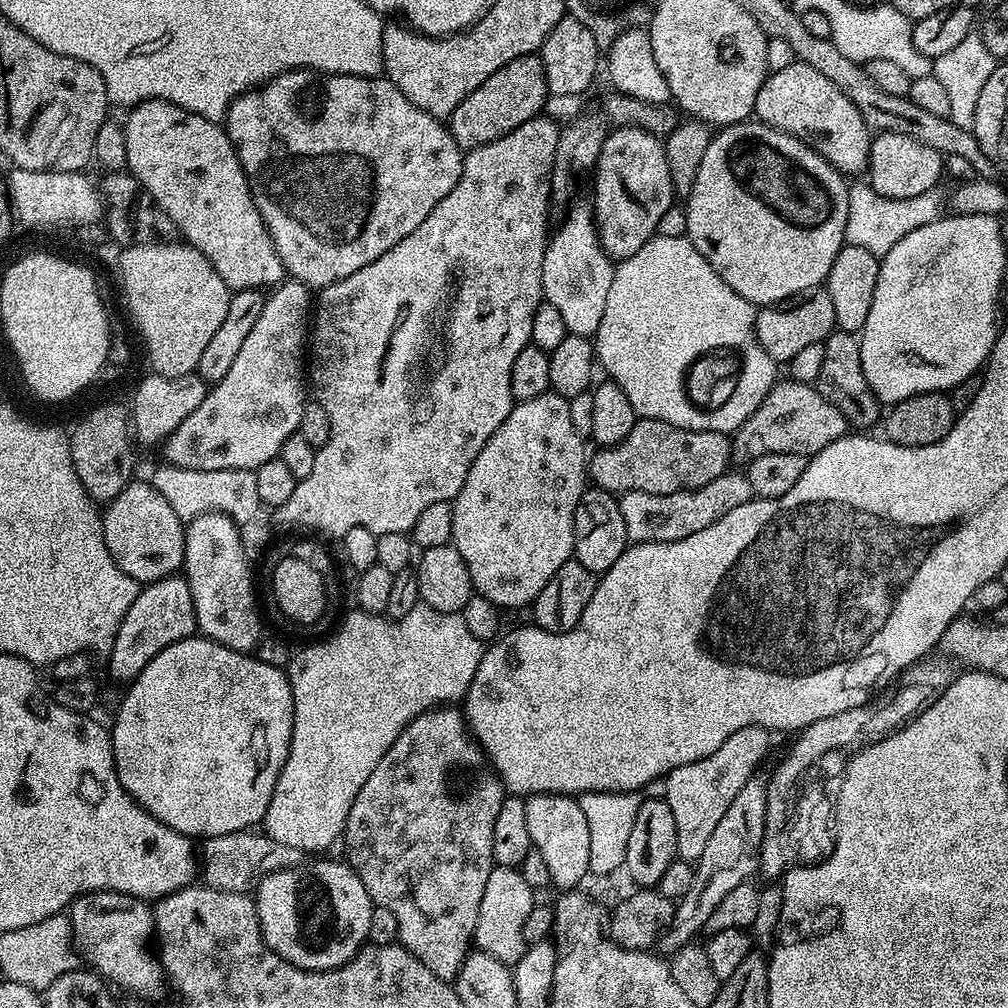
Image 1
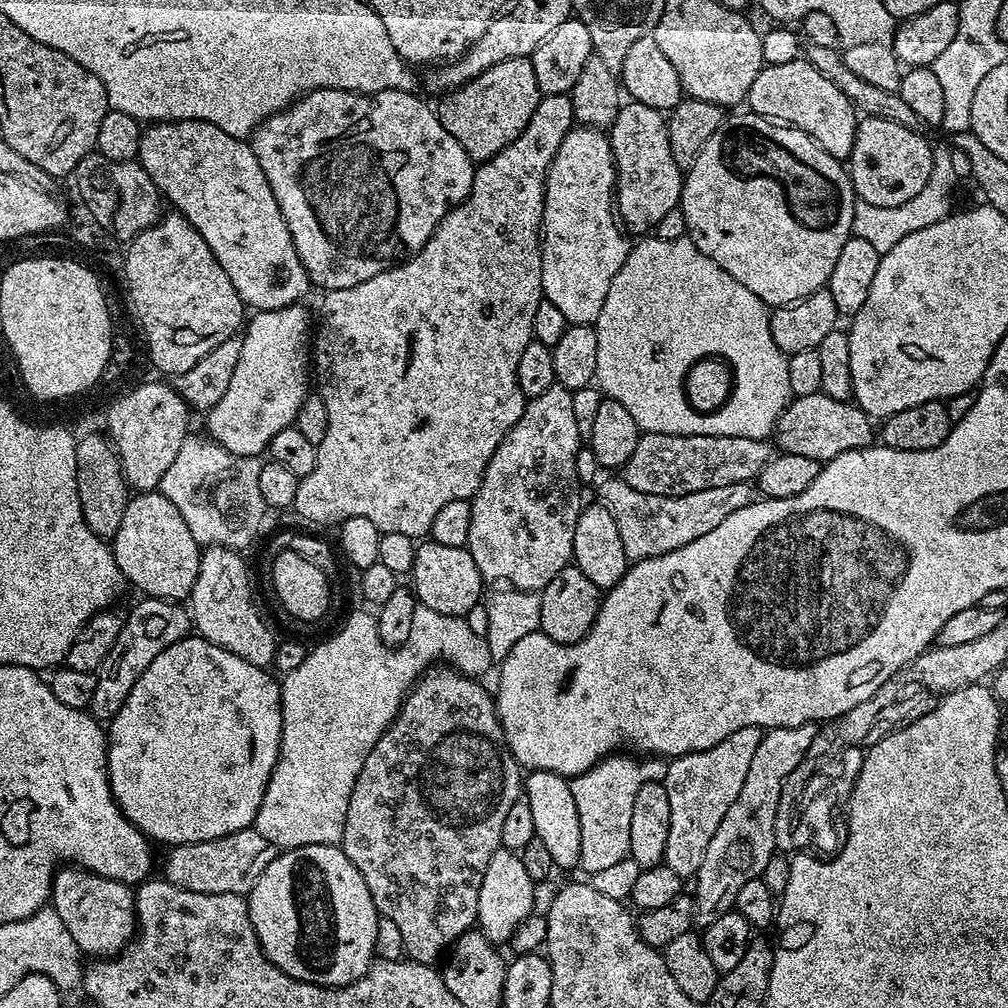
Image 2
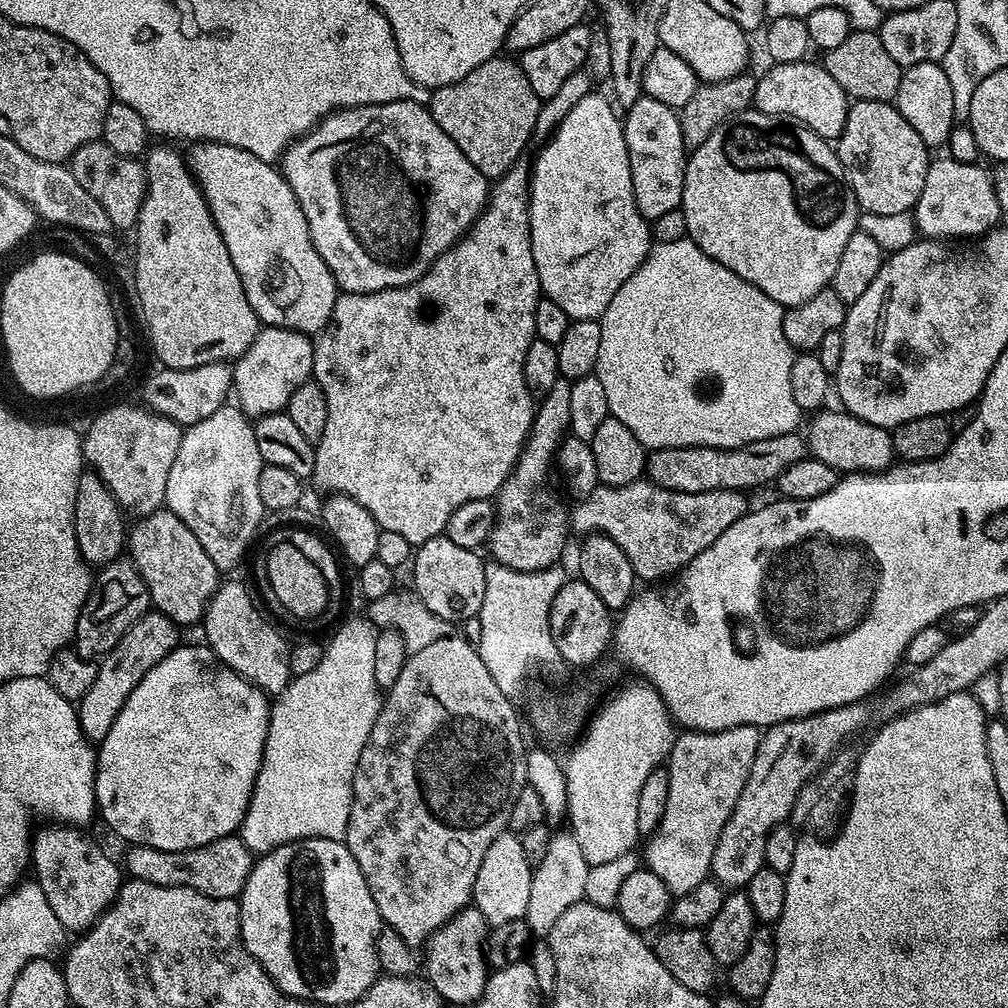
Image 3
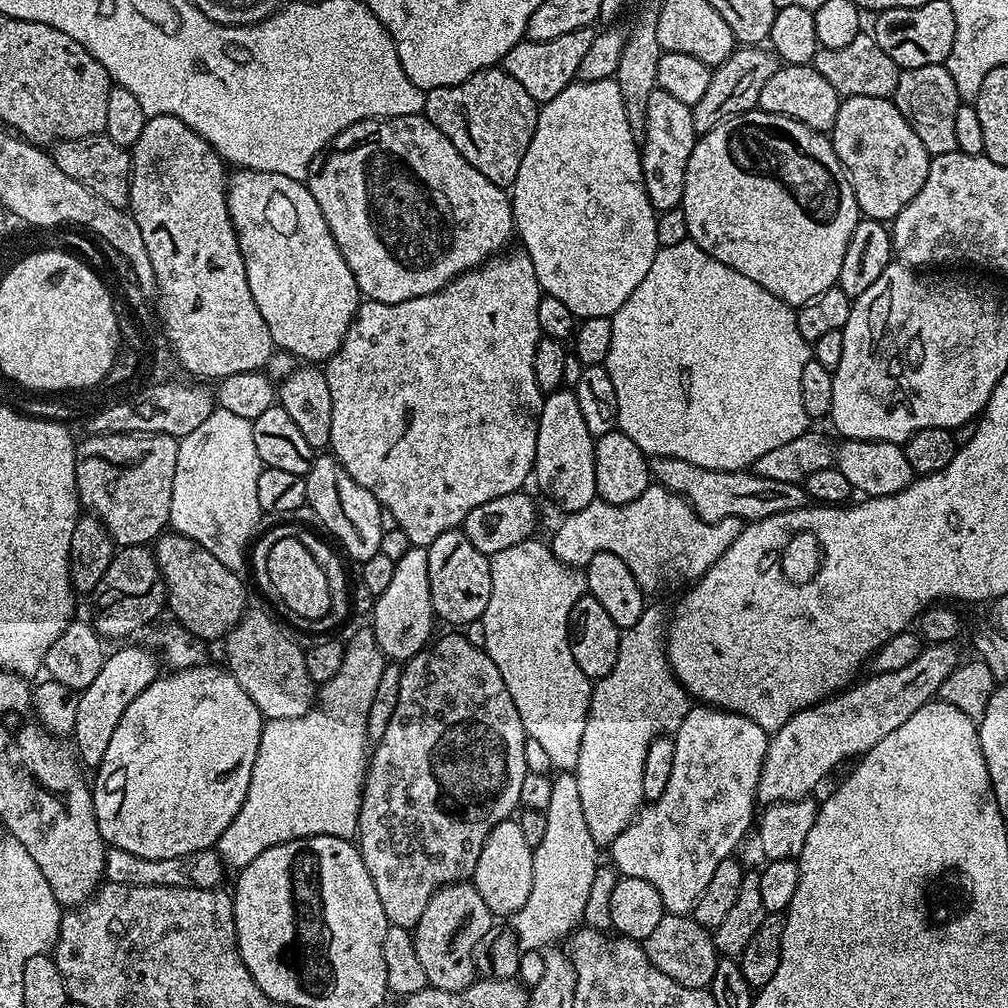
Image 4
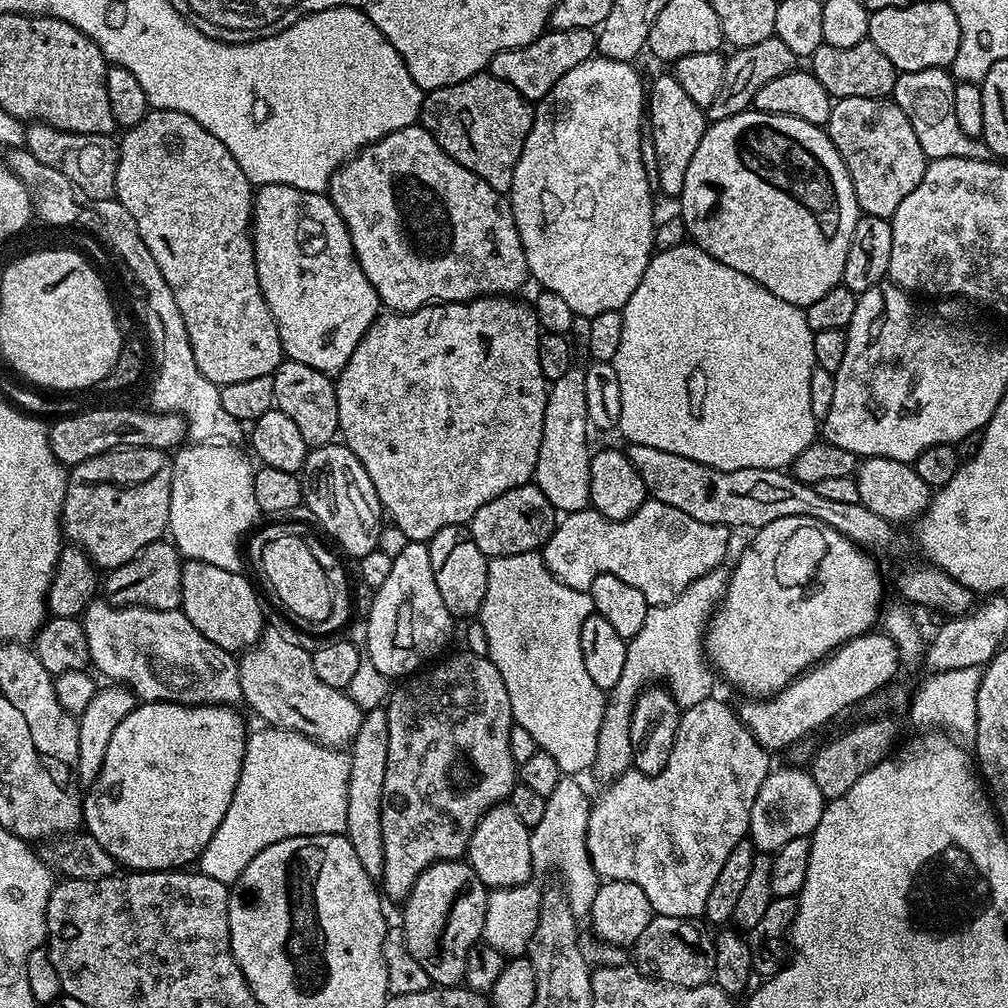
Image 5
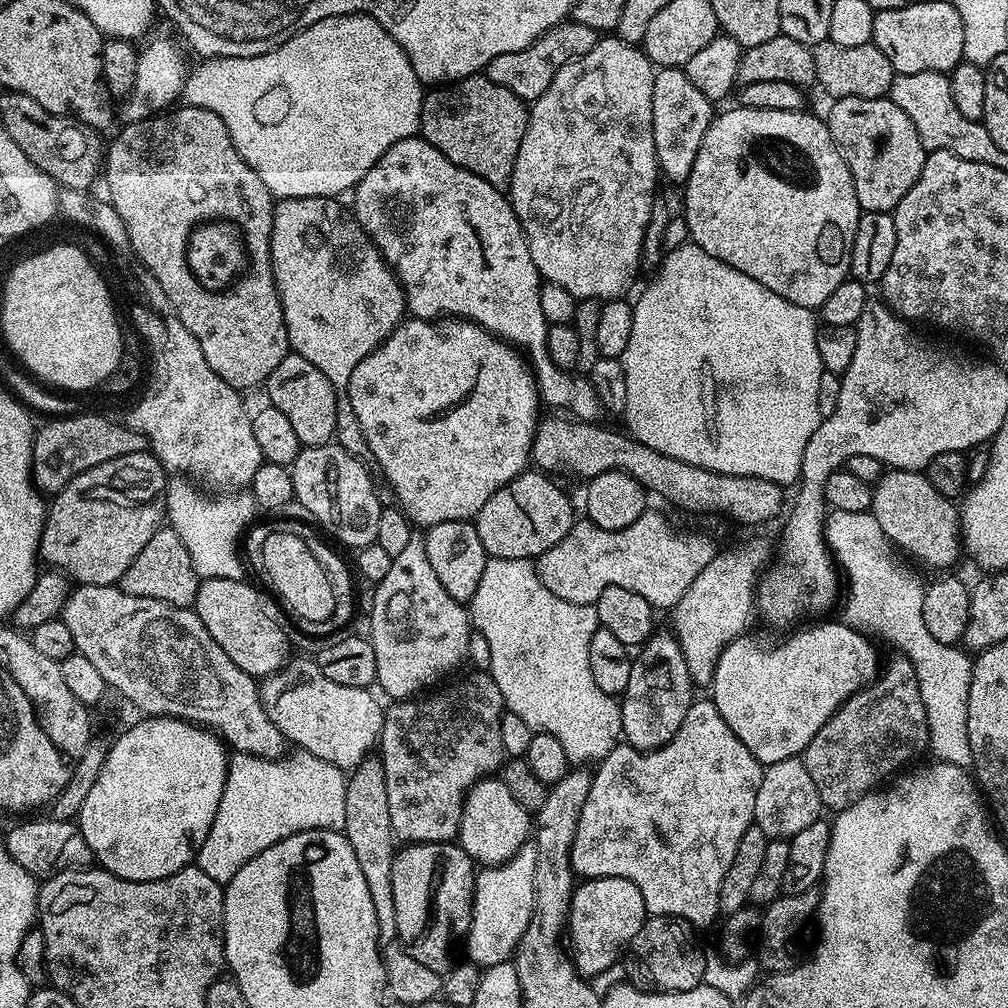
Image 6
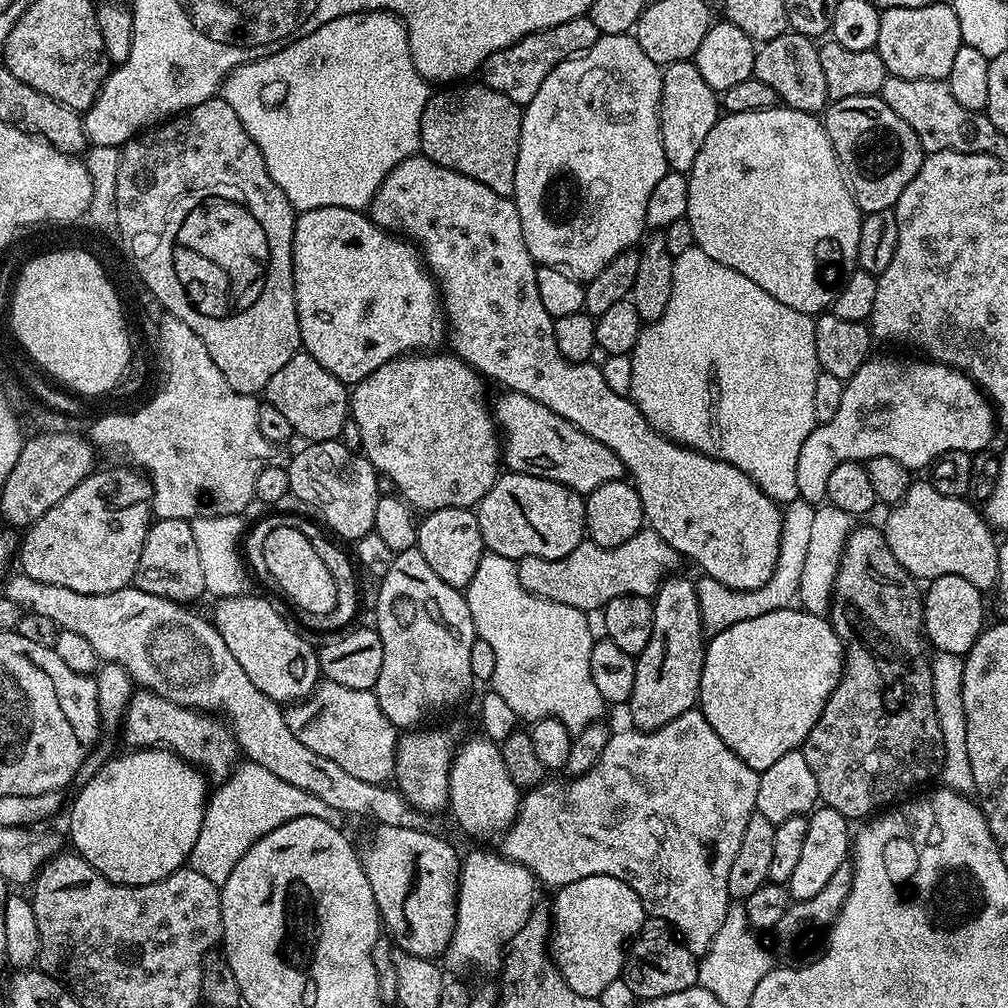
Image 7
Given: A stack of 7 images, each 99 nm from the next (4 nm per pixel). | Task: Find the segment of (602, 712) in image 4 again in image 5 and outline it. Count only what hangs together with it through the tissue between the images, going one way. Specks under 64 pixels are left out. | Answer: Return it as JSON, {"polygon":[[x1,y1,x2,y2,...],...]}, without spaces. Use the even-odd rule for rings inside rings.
{"polygon":[[727,567,715,568,710,570,710,574,702,574,702,578,690,582,690,586,686,586,686,590,682,590,674,602,651,605,646,619,642,621,642,630,638,630,638,634,627,641,626,663,622,666,618,686,611,688,610,695,605,699,598,754,592,767,600,777,613,780,631,769,632,747,628,737,628,720,632,717,632,706,637,696,645,688,663,682,682,710,698,706,698,702,713,695,714,669,706,659,704,633,713,612,724,597,724,591,728,589,729,575]]}

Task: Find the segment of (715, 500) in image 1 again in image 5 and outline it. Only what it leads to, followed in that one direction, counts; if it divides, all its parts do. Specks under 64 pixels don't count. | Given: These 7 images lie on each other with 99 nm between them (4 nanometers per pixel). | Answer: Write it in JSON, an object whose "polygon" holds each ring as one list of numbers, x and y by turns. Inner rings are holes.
{"polygon":[[649,498,634,515,625,520,611,520,590,506,565,515,544,543,542,555,550,574,574,590,587,592,598,574,614,574,614,578,622,578,622,582,641,592,642,598,646,598,651,606,674,602,674,598,678,598,678,594,682,594,690,582,721,567,728,556,728,534,730,528,726,525,700,522,672,505]]}

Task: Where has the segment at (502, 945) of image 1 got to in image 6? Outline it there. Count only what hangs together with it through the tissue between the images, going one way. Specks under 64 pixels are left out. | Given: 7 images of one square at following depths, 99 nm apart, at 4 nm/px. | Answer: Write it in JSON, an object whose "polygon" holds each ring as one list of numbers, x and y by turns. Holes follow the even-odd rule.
{"polygon":[[481,778,464,799,458,843,477,865,495,866,505,864,523,844,529,843,533,828,533,817,525,808,518,806,510,790,506,790,503,779]]}

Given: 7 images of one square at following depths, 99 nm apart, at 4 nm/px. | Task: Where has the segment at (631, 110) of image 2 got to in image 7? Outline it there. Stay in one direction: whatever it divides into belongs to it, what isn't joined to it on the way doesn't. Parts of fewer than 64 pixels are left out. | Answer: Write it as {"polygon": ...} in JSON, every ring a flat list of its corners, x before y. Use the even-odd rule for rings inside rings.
{"polygon":[[692,60,667,65,663,74,660,99,662,150,666,154,666,162,671,171,687,174,694,166,694,158,698,158,698,150,702,150,702,142,706,142,706,134,714,130,716,121,720,119,722,104,718,93,706,86,706,81,702,74,698,74]]}

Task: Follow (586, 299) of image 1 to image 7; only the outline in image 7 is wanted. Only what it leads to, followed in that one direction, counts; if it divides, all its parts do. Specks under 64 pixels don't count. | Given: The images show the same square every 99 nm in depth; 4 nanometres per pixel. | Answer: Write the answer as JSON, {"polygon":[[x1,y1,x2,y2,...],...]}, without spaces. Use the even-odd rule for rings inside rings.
{"polygon":[[635,35,600,36,594,46,579,56,554,66,554,70,546,74,546,82,538,86,538,94,523,105,518,166,514,170,514,199,526,250,537,265,562,270,562,274,570,278,587,282,602,274,614,258,641,243,646,232,646,206,650,194,662,176,670,171,660,133,663,77,661,65,650,62,642,46,638,46],[561,170,576,172,576,180,580,180,580,188,584,188,584,209,566,226,548,224,544,212,540,212,544,184,548,184,548,176]]}

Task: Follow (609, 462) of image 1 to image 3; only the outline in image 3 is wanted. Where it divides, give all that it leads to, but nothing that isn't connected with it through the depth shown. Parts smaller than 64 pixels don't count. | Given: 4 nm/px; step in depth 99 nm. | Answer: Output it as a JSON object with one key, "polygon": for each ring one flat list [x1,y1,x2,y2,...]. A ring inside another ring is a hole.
{"polygon":[[799,431,762,438,762,442,750,442,737,448,657,448,647,453,646,476,660,488,686,494,719,488,747,493,748,488,775,485,786,466,794,466,794,462,805,459,805,456,806,440]]}

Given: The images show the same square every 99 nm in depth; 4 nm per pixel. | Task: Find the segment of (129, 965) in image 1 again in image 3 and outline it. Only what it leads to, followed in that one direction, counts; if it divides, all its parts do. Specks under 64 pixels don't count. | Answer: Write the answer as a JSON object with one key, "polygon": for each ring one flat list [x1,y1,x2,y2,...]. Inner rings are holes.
{"polygon":[[49,823,32,837,31,871,36,871,35,883,40,885,50,910,54,910,65,933,83,934,116,900,122,883,122,868,76,826]]}

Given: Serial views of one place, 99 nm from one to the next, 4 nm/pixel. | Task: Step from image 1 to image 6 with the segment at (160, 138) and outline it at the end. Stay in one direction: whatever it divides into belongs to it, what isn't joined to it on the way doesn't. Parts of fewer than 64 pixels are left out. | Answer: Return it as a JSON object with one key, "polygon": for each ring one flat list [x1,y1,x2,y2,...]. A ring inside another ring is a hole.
{"polygon":[[331,196,286,198,275,201,270,234,274,282,282,302,289,349,306,358,337,386,346,386,354,366,362,362,405,319,404,291,374,242,364,233,355,215]]}

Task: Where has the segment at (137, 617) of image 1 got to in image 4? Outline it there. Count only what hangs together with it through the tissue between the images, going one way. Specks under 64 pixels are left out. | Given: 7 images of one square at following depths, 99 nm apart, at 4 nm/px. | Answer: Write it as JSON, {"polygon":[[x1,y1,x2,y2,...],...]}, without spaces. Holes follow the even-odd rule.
{"polygon":[[136,642,120,646,125,648,118,649,113,656,112,653,105,655,98,678,94,678,94,682,90,682,90,686,86,686,76,697,78,710,74,714,70,740,79,763,85,769,99,768,102,758,106,758,110,738,114,735,118,722,122,722,122,714,126,714,126,706,130,706,130,702,134,702,134,698,138,698,138,694,142,694,142,690,146,690,146,686,153,684,157,676,161,675,162,664,157,653,155,656,154,653,147,652,146,649,132,643]]}

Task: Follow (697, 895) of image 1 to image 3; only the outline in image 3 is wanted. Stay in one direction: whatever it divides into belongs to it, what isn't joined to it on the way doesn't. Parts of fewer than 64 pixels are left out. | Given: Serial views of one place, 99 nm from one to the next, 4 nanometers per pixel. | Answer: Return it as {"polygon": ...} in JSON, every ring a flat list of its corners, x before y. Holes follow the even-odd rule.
{"polygon":[[867,703,843,704,813,716,773,724,761,735,758,754,735,802,734,811,727,819,718,846,711,859,711,877,726,890,747,887,750,878,765,867,766,838,775,827,791,817,797,794,808,780,821,771,837,755,843,740,851,738,868,724]]}

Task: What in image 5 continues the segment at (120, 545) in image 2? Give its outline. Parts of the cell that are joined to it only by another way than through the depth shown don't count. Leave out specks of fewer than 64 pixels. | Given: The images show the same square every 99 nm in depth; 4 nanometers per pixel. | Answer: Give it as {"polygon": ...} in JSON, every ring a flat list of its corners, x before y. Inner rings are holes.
{"polygon":[[184,560,182,570,182,598,179,611,194,622,201,634,206,634,214,646,233,654,243,653,257,644,264,632,266,621,260,609,260,600,243,571,222,570,222,566,210,566,210,562]]}

